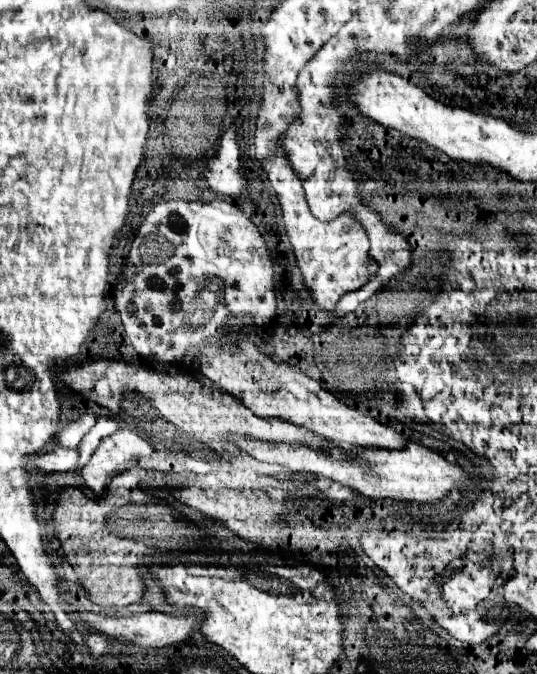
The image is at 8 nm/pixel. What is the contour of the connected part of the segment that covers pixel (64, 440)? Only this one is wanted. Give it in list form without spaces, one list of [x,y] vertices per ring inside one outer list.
[[[82,414],[76,422],[68,424],[60,434],[58,434],[58,444],[60,446],[78,446],[80,440],[84,438],[86,432],[90,432],[90,428],[96,424],[96,414]]]

